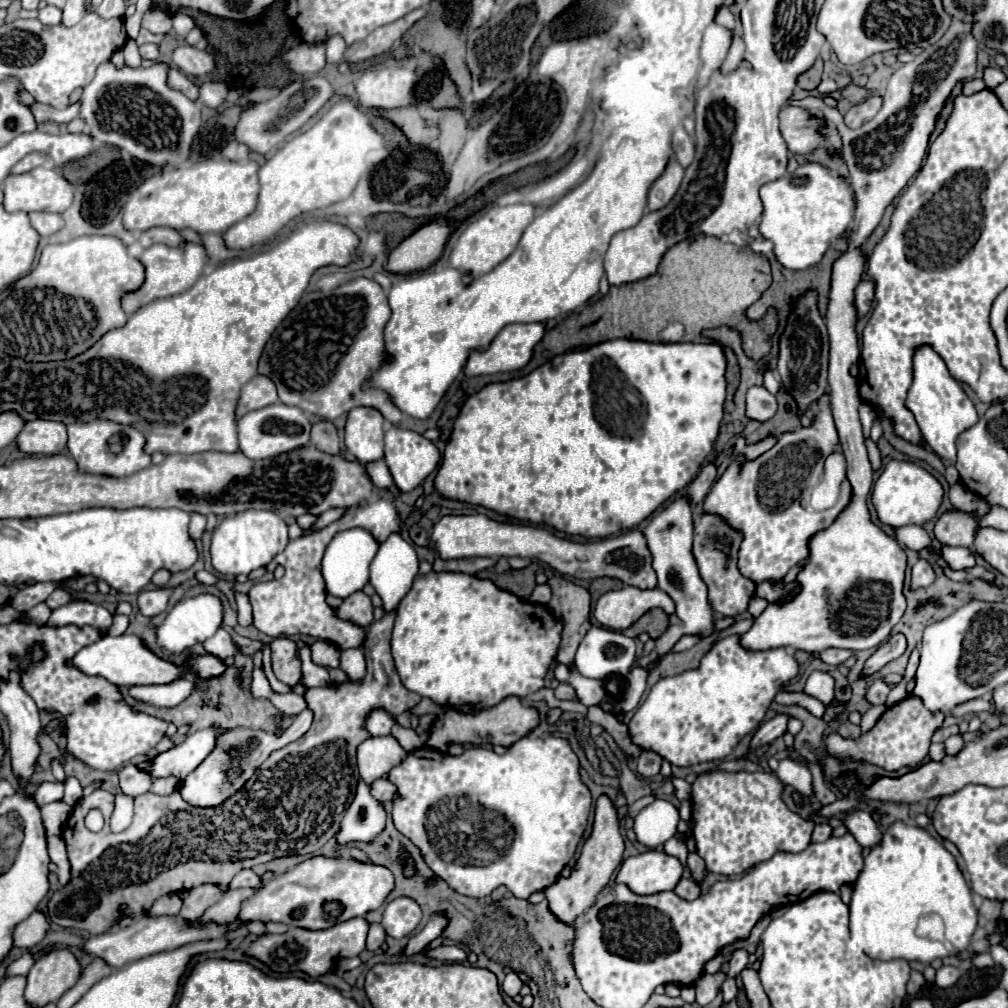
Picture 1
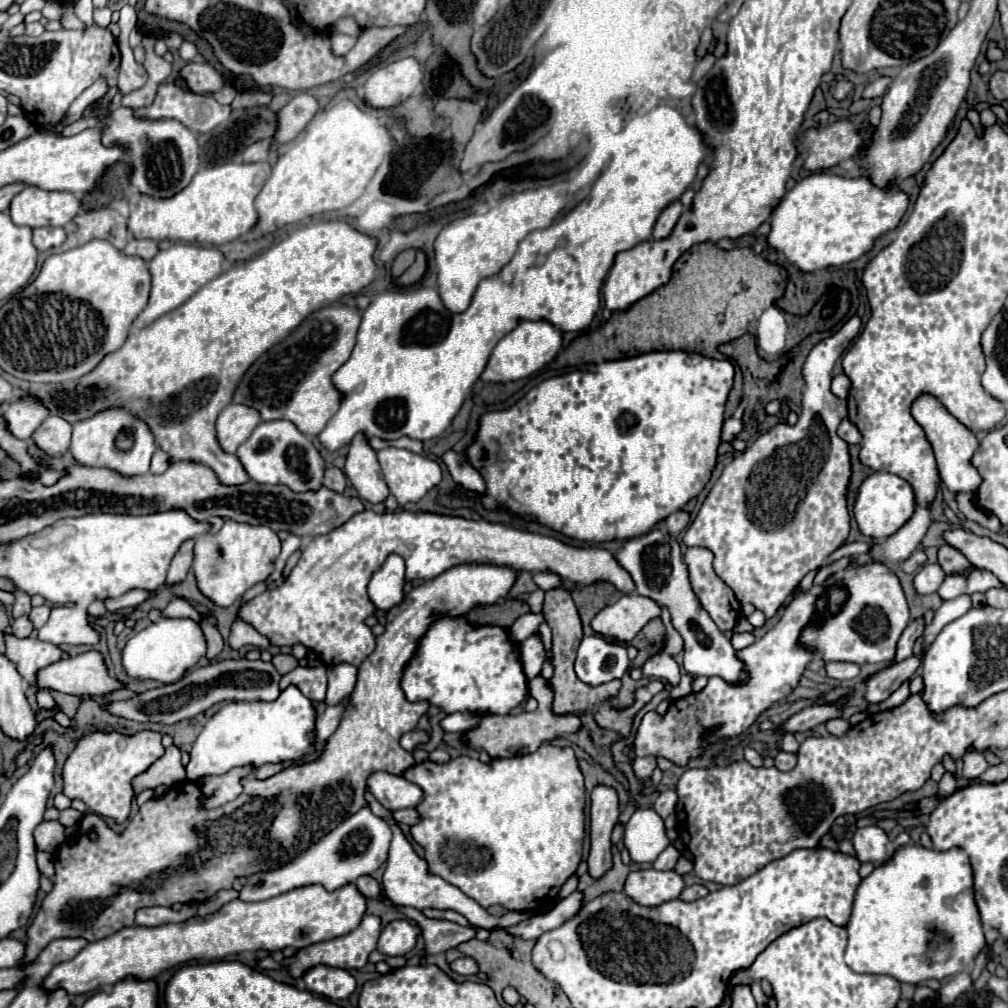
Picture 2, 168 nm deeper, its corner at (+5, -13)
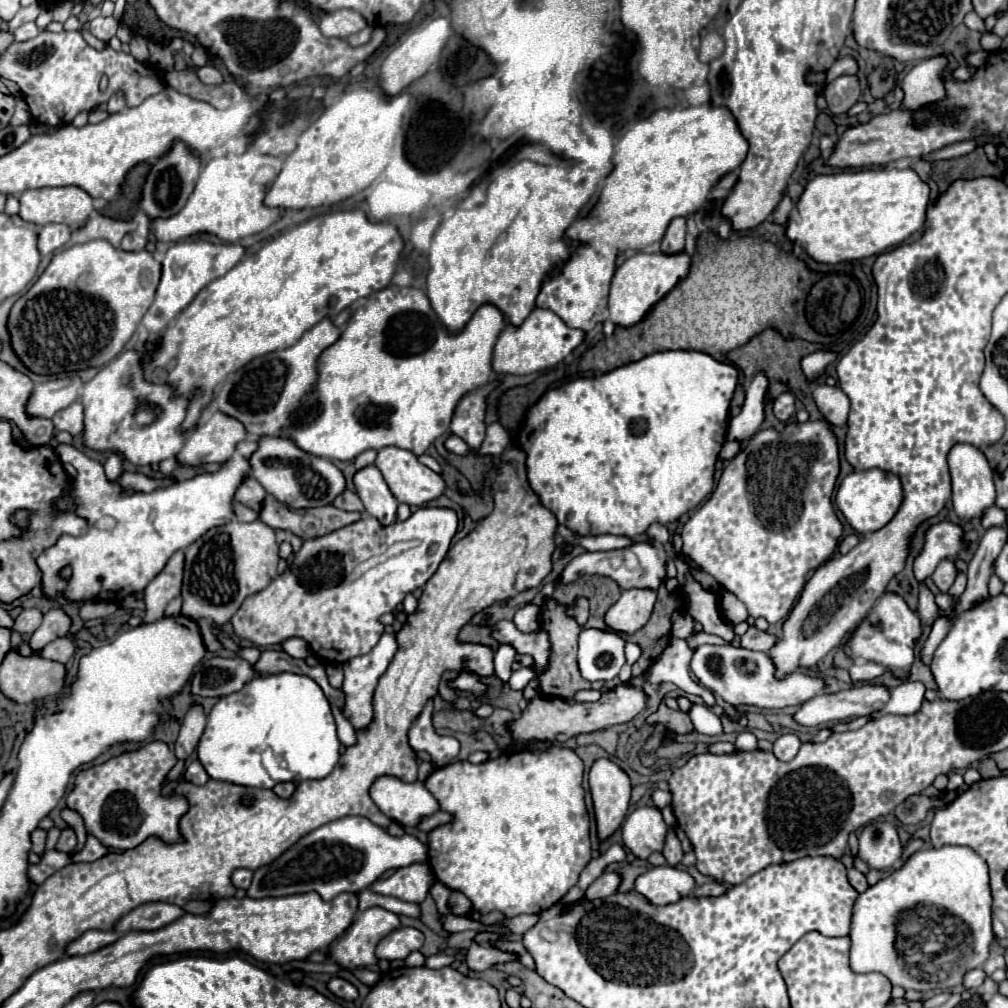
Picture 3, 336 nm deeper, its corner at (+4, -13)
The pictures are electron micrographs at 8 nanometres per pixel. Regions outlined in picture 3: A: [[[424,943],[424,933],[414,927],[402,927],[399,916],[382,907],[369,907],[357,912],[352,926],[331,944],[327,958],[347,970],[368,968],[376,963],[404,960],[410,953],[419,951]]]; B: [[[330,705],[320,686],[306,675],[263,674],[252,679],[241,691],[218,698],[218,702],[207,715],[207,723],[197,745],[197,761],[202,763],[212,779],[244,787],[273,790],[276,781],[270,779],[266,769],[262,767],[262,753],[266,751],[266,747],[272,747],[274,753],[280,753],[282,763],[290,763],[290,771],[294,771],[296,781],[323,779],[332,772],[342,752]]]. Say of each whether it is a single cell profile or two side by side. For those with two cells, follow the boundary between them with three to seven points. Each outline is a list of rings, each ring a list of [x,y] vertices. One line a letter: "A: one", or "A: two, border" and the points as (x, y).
A: two, border (400, 926), (394, 928), (377, 943), (374, 953), (380, 962)
B: one

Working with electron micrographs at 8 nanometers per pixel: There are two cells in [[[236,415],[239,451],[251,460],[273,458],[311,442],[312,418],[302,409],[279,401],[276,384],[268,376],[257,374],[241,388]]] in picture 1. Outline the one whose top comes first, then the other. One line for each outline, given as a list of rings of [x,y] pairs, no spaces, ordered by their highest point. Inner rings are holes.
[[[257,374],[241,388],[236,407],[237,419],[247,412],[276,404],[278,401],[278,391],[273,380],[268,379],[268,376]]]
[[[282,401],[258,410],[247,412],[237,419],[237,440],[239,451],[251,460],[263,460],[295,451],[310,443],[312,418],[296,406],[288,406]]]

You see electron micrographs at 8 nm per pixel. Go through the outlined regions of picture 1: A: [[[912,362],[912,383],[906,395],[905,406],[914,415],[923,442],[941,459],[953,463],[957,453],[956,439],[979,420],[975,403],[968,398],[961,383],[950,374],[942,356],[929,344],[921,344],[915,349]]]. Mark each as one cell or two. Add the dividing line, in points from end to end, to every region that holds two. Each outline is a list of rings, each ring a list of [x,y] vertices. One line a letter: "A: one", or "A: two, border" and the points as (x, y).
A: one

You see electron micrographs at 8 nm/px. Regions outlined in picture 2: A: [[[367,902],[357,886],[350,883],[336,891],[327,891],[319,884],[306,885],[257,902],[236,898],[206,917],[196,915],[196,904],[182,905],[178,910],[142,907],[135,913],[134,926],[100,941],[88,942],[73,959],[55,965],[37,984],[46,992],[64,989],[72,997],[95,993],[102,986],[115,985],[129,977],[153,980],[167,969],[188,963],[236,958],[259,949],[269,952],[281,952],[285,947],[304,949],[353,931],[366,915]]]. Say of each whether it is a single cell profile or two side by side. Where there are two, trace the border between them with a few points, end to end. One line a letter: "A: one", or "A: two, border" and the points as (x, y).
A: two, border (196, 915), (180, 922), (166, 922), (154, 926), (135, 925)

